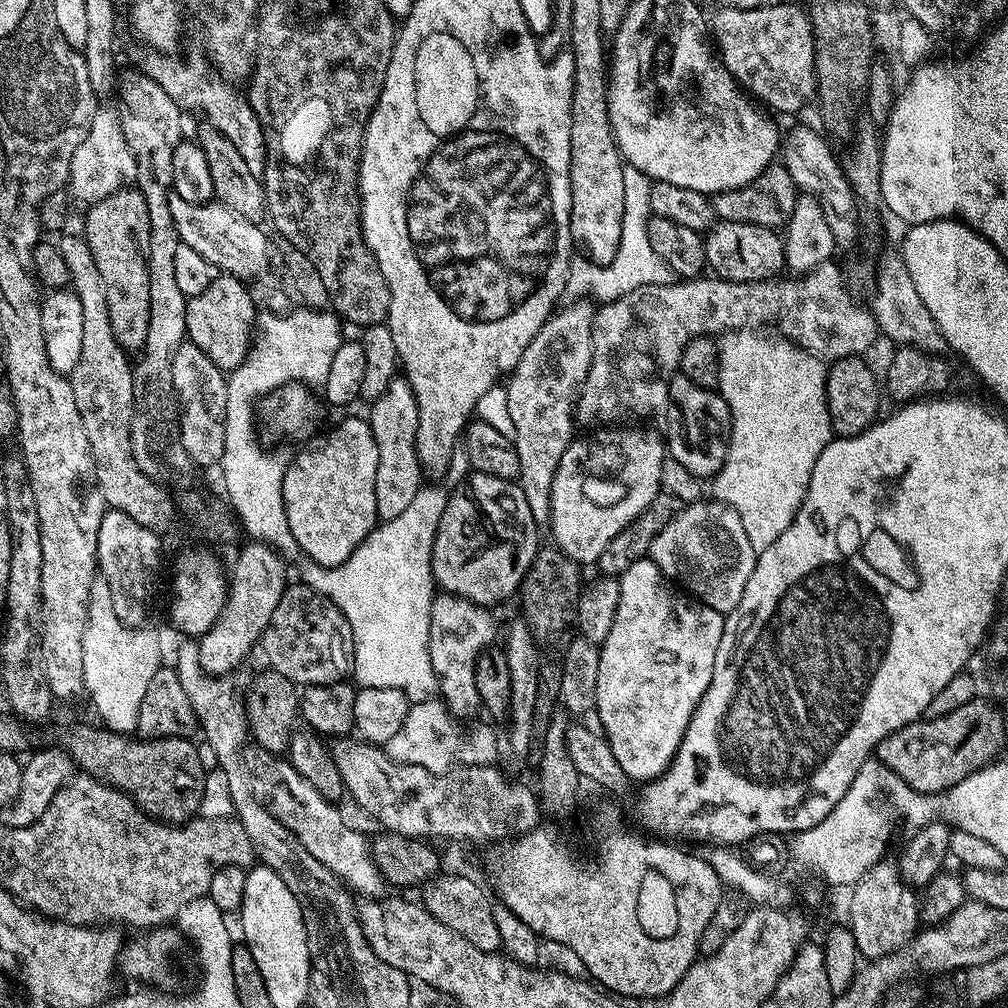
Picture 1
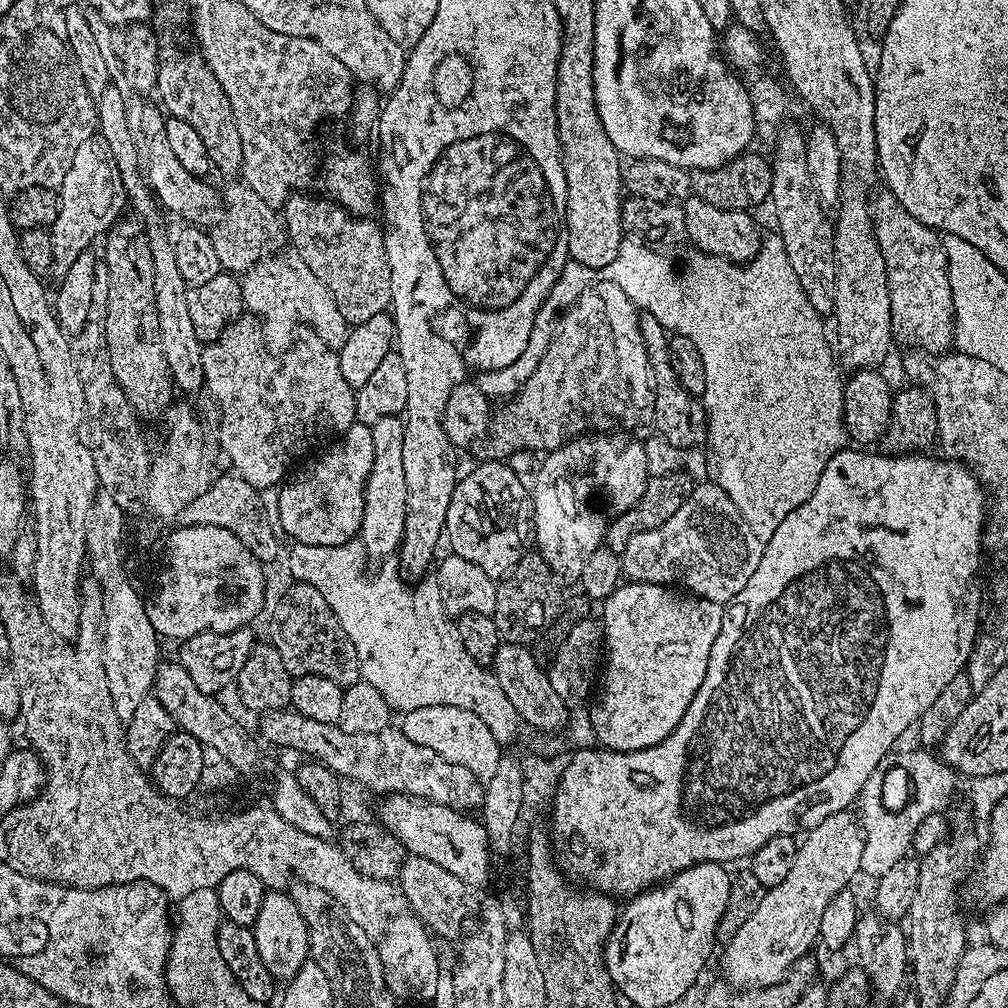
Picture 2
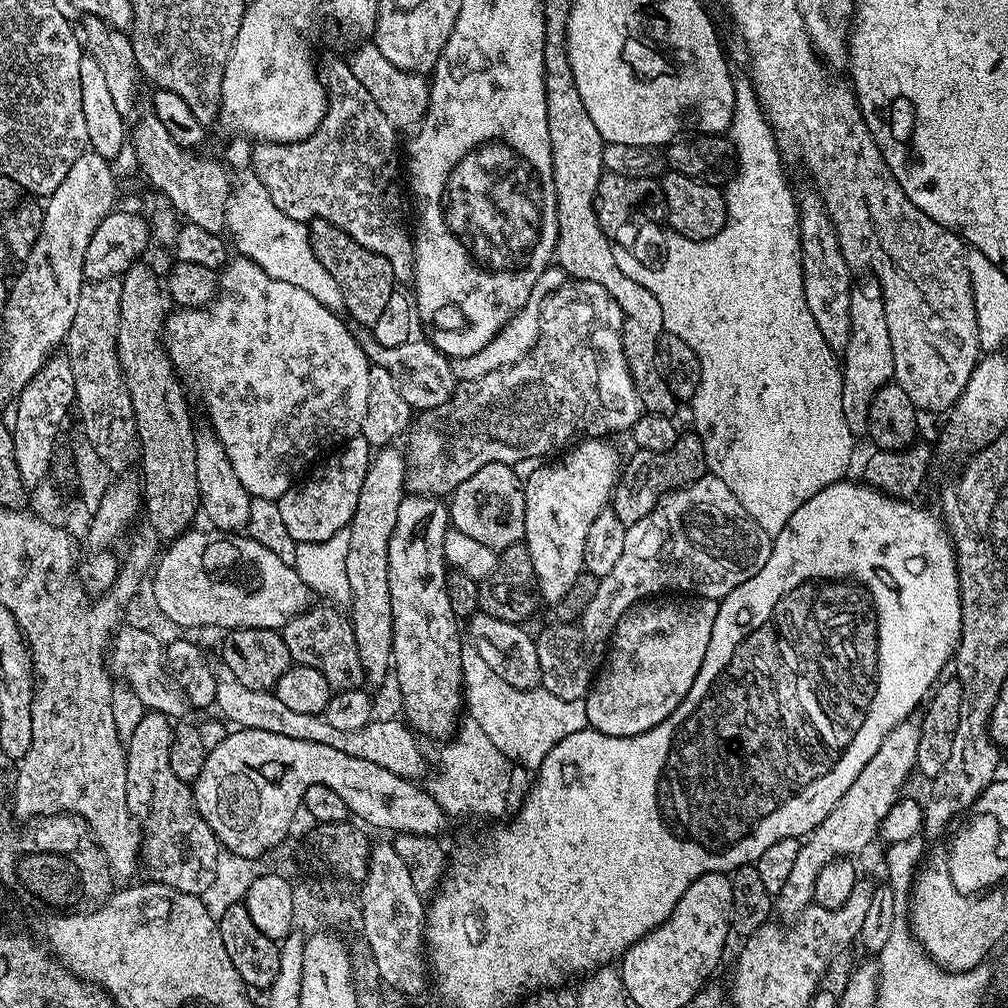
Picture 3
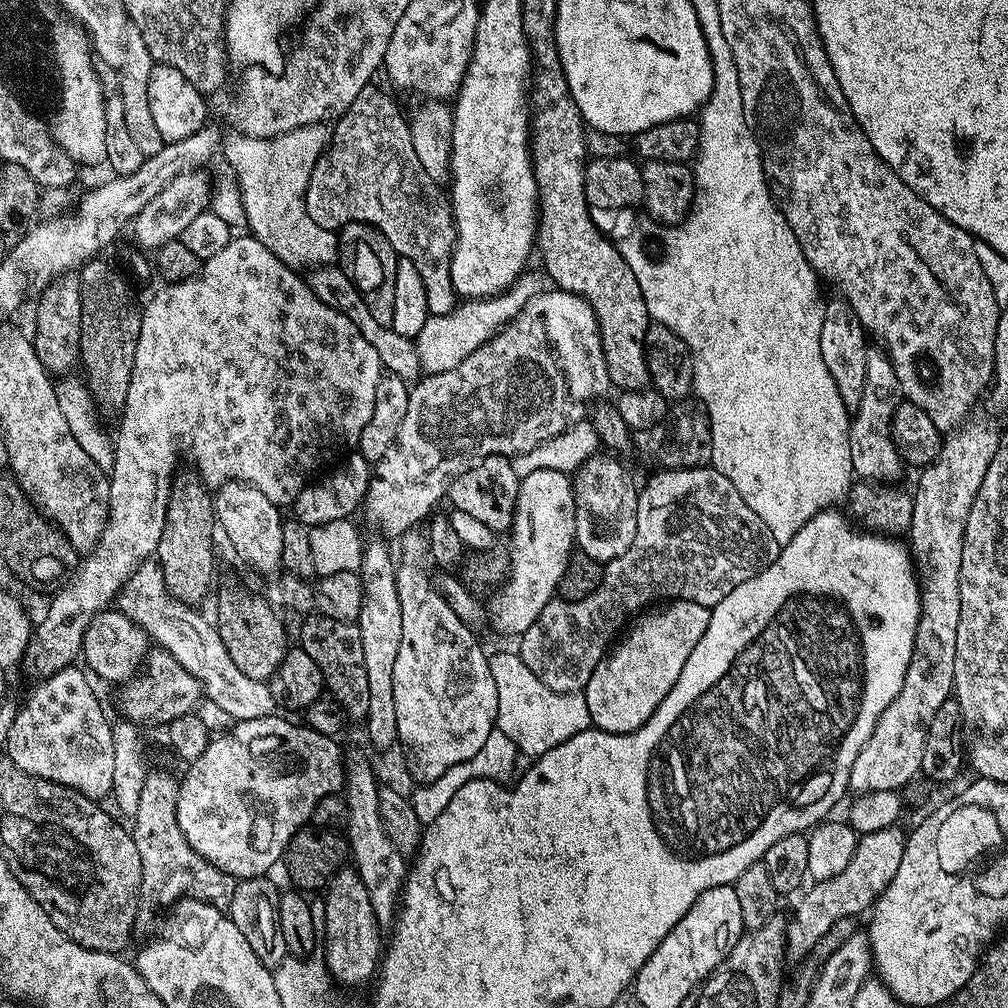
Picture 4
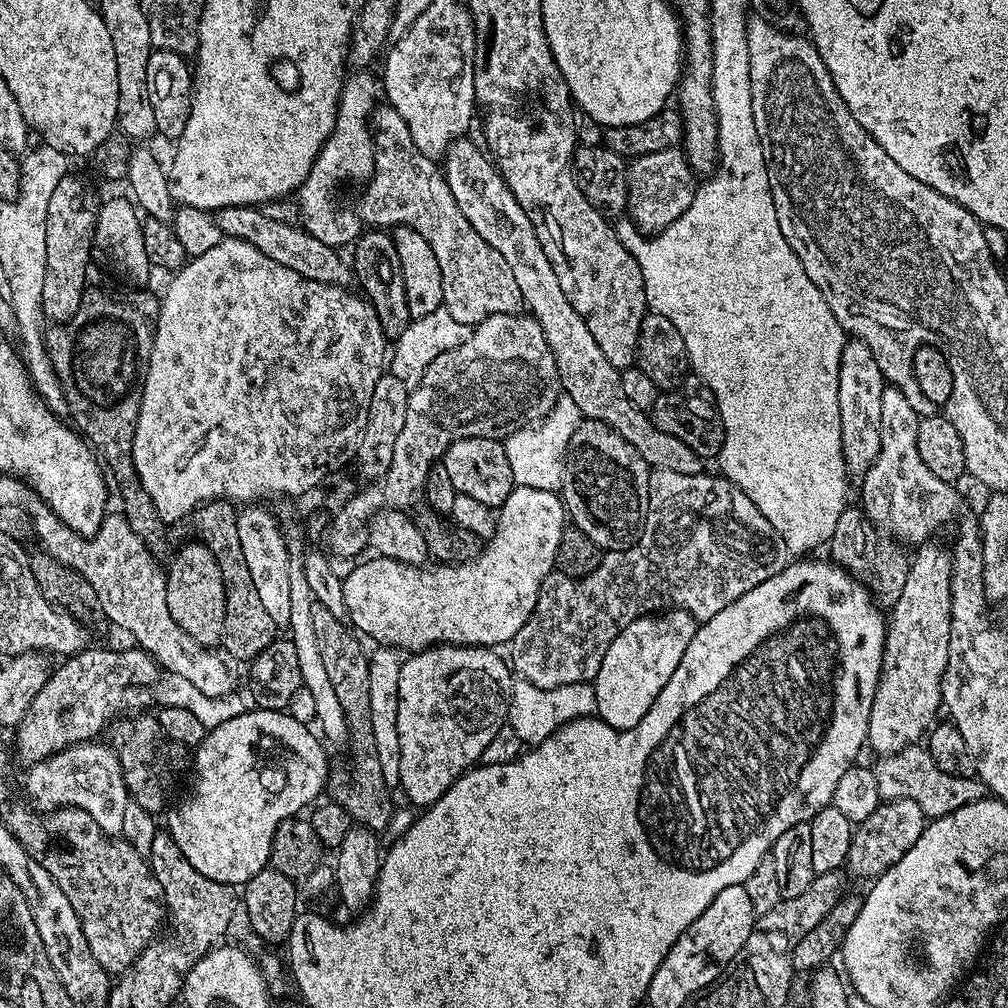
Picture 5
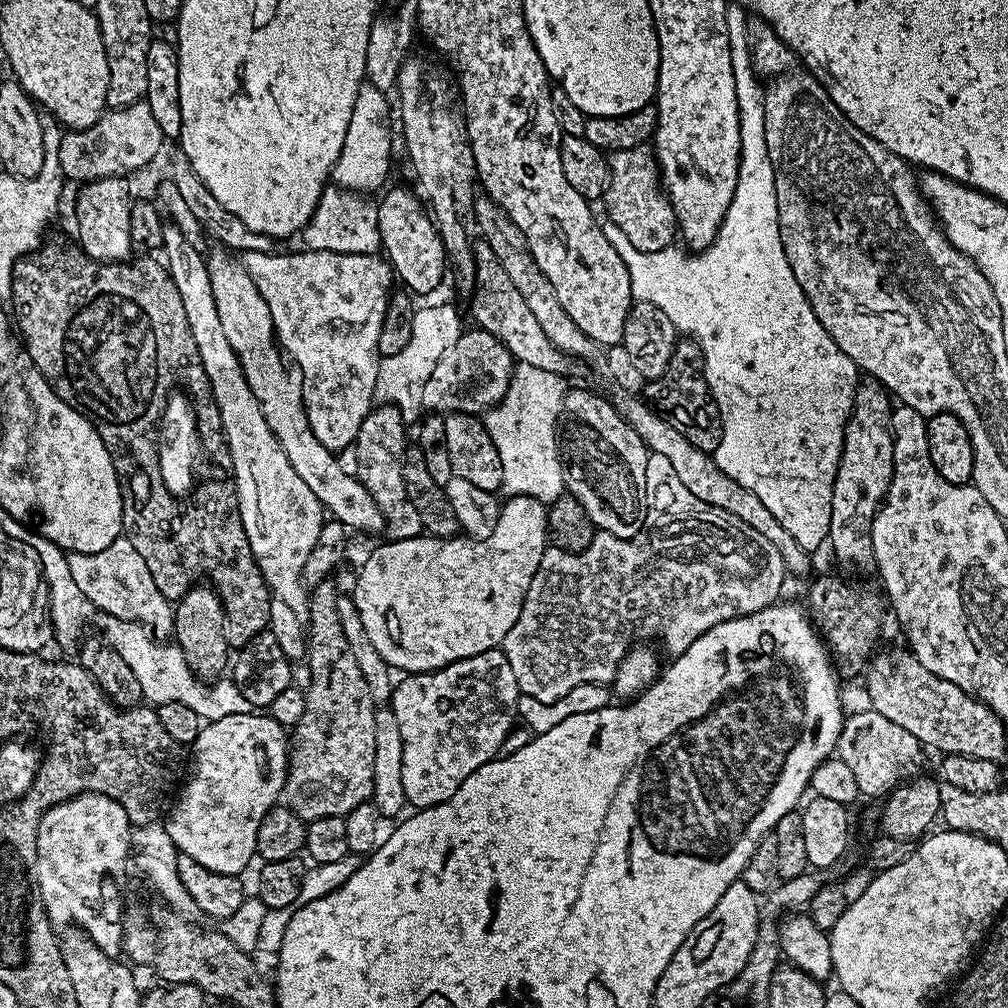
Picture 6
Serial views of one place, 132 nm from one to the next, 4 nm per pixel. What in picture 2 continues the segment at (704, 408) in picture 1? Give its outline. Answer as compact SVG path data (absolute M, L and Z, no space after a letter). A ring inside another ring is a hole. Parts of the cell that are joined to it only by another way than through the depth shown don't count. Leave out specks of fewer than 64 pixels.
M644 314L640 318L640 333L646 346L648 364L652 367L652 383L654 385L654 424L657 424L659 435L664 436L681 450L703 445L708 438L708 422L704 414L704 405L697 397L692 396L678 382L678 374L674 374L674 366L670 366L670 350L668 342L670 333L658 322L658 318Z

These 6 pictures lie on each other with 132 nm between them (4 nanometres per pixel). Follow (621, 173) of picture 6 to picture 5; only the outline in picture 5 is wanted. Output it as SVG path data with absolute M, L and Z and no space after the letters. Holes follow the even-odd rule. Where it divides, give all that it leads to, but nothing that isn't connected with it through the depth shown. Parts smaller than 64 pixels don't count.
M679 147L658 150L658 154L642 154L637 160L627 165L628 169L628 199L626 212L633 224L645 234L655 234L666 226L670 226L690 206L698 187L694 179L694 173L684 159L684 153Z

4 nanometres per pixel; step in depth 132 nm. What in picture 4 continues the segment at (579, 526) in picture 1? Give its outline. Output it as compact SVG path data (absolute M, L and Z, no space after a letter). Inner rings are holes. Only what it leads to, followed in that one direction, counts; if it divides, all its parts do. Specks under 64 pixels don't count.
M534 470L534 474L526 474L520 482L516 513L510 529L510 551L512 568L508 571L508 579L492 593L486 604L486 616L490 628L501 632L504 636L519 638L542 614L542 606L546 606L557 595L560 579L566 570L566 562L571 558L576 543L576 495L572 492L572 480L569 473L558 470Z

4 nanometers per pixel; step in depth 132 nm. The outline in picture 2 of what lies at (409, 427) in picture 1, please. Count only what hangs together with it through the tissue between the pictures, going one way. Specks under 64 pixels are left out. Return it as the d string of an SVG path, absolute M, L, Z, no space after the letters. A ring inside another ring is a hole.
M391 416L378 418L378 422L370 427L374 438L374 466L370 466L364 487L364 509L358 539L364 548L365 557L372 559L373 556L374 559L383 561L397 553L406 526L406 474L402 467L404 422L400 416Z

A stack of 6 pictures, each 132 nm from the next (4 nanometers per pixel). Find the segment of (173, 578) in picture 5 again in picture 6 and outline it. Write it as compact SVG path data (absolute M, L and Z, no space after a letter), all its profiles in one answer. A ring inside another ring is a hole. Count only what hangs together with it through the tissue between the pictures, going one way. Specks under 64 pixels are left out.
M193 586L175 601L174 613L174 642L182 650L186 665L199 681L219 680L230 668L230 649L224 633L224 607L220 605L219 596L211 587Z

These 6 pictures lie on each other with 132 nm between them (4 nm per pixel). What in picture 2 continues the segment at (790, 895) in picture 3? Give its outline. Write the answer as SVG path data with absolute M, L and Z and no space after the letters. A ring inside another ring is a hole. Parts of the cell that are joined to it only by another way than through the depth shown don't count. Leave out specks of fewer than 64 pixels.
M851 811L828 816L818 826L807 829L803 839L799 841L790 874L786 874L778 886L765 891L758 910L747 918L723 949L725 981L736 986L762 988L779 984L797 962L811 953L808 951L812 943L819 941L822 914L826 906L830 906L830 898L845 891L851 885L848 883L858 876L864 830Z

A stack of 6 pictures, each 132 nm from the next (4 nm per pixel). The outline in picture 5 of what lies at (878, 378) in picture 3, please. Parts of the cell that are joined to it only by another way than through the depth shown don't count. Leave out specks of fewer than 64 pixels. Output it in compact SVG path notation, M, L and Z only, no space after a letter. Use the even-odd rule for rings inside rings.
M885 386L882 390L882 418L878 454L862 474L860 500L864 513L877 528L901 545L919 546L929 539L928 531L944 524L956 512L960 496L946 480L934 478L918 454L916 435L921 413L906 402L900 390Z

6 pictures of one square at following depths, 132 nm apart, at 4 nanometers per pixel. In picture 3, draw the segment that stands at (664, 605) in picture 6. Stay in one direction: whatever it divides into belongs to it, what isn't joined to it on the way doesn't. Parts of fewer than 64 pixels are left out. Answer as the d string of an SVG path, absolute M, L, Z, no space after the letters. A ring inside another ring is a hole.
M706 474L698 482L687 484L684 488L677 488L676 491L669 492L667 496L661 498L654 510L650 510L650 514L646 514L646 518L642 518L642 522L634 522L633 524L627 525L627 529L626 546L622 546L622 555L618 557L618 562L614 565L614 570L610 570L610 574L600 577L598 594L594 594L594 599L590 601L590 606L586 606L586 610L580 615L579 620L575 624L548 626L552 628L546 629L541 636L537 635L535 637L538 666L540 667L540 684L547 692L554 694L558 698L583 700L587 696L588 689L592 687L592 681L598 671L598 665L601 663L602 657L606 652L605 641L611 637L617 622L622 618L622 614L626 614L626 610L632 607L632 605L639 604L642 600L655 598L663 592L668 594L705 596L706 598L719 602L730 594L730 590L734 590L738 586L742 586L742 582L754 578L754 574L758 574L758 570L762 570L762 566L766 566L766 562L772 553L773 537L768 536L766 530L762 530L762 526L758 526L758 522L754 522L754 518L750 518L750 514L746 514L746 510L742 510L742 502L738 502L738 498L734 498L734 494L730 494L730 486L726 486L726 482L722 482L711 474Z

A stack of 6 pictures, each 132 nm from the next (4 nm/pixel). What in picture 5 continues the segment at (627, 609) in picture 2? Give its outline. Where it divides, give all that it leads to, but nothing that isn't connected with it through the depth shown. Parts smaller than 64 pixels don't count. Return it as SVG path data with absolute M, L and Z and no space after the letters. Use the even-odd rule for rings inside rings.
M672 608L640 616L623 628L618 638L610 642L602 666L598 666L594 681L596 716L611 728L638 726L650 706L654 706L658 694L662 694L662 686L670 682L670 674L678 670L678 662L682 662L682 654L686 654L686 646L690 646L697 627L698 621L689 612Z

